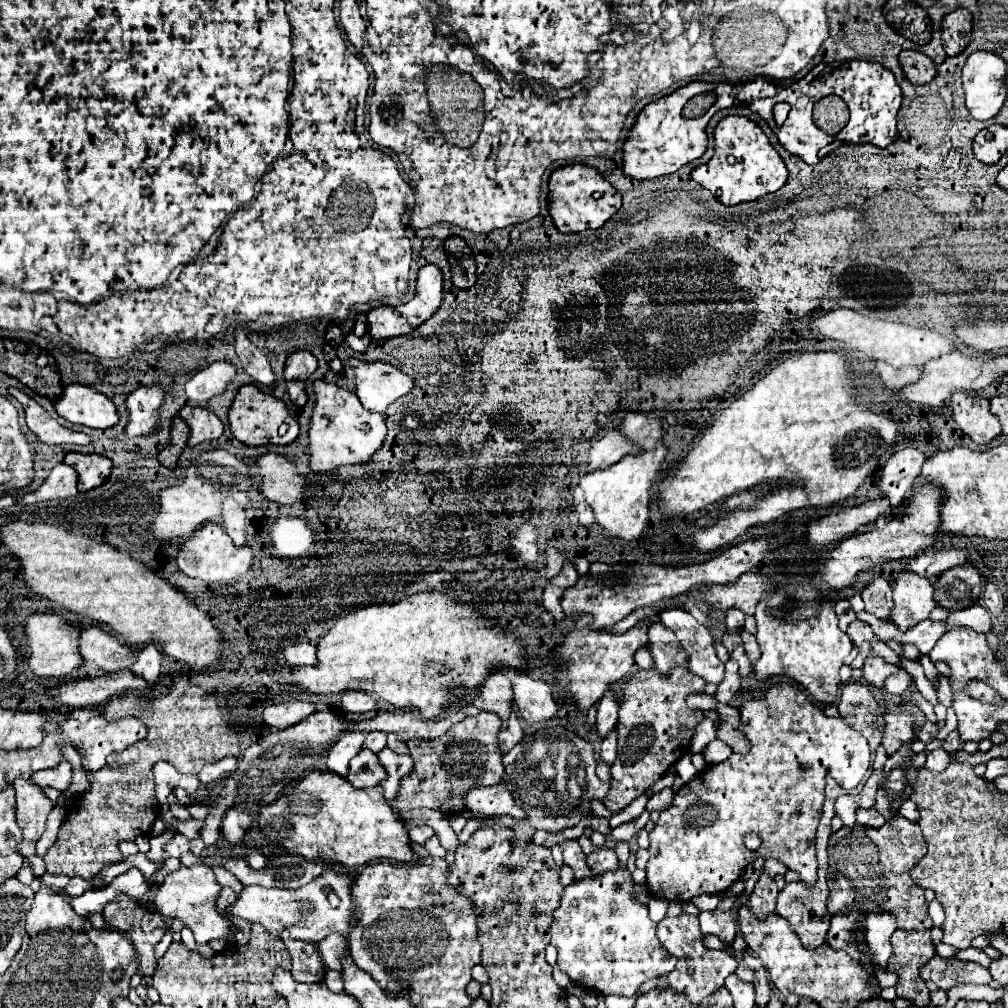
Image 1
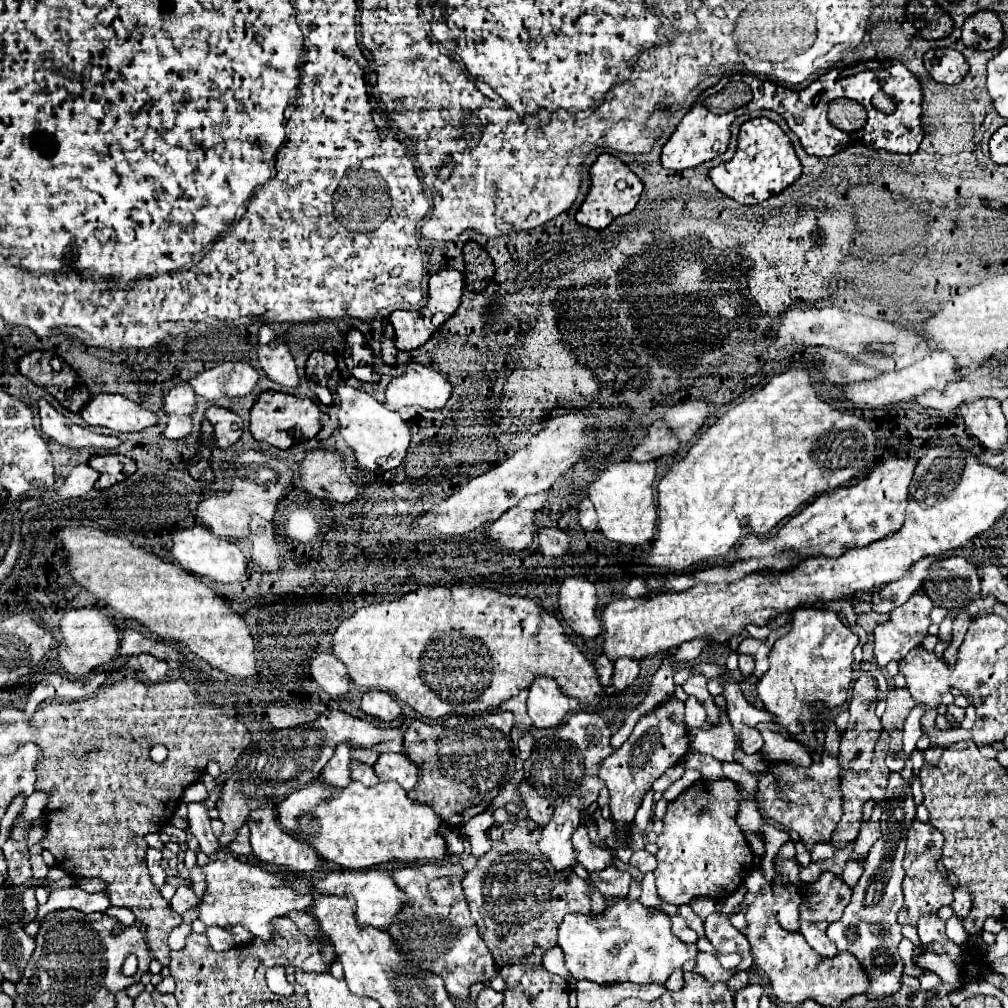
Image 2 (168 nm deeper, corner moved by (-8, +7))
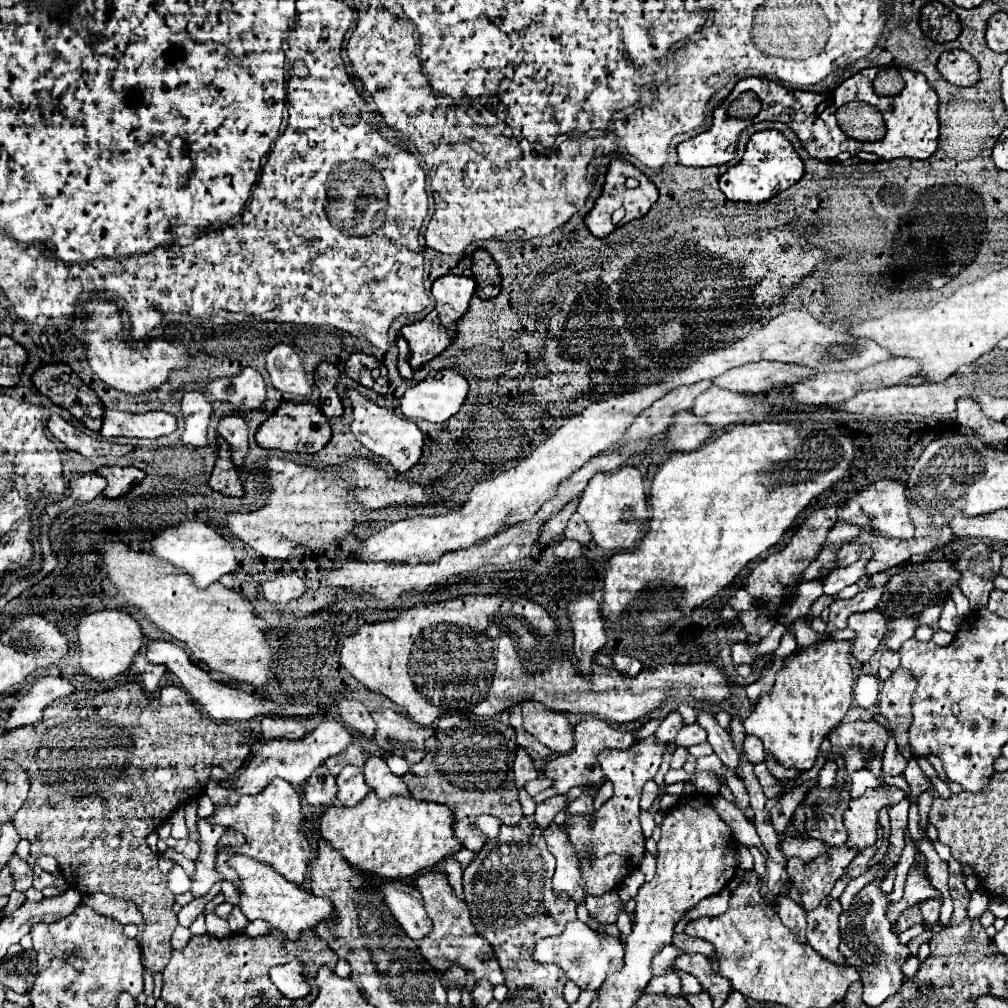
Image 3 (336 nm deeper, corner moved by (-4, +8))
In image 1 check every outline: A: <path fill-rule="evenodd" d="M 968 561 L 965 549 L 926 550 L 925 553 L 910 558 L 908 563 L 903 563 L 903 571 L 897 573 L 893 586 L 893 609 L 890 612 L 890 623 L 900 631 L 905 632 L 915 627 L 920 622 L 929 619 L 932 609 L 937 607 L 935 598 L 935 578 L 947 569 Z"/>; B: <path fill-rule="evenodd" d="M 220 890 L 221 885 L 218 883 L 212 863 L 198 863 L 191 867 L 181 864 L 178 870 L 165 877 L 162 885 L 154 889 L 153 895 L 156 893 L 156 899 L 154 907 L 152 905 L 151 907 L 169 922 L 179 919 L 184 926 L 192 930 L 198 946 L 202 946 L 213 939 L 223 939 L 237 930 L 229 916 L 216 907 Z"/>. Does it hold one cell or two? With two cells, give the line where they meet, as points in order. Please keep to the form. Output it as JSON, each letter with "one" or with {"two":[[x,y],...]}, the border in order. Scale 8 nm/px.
{"A":{"two":[[903,571],[926,576],[933,581]]},"B":"one"}

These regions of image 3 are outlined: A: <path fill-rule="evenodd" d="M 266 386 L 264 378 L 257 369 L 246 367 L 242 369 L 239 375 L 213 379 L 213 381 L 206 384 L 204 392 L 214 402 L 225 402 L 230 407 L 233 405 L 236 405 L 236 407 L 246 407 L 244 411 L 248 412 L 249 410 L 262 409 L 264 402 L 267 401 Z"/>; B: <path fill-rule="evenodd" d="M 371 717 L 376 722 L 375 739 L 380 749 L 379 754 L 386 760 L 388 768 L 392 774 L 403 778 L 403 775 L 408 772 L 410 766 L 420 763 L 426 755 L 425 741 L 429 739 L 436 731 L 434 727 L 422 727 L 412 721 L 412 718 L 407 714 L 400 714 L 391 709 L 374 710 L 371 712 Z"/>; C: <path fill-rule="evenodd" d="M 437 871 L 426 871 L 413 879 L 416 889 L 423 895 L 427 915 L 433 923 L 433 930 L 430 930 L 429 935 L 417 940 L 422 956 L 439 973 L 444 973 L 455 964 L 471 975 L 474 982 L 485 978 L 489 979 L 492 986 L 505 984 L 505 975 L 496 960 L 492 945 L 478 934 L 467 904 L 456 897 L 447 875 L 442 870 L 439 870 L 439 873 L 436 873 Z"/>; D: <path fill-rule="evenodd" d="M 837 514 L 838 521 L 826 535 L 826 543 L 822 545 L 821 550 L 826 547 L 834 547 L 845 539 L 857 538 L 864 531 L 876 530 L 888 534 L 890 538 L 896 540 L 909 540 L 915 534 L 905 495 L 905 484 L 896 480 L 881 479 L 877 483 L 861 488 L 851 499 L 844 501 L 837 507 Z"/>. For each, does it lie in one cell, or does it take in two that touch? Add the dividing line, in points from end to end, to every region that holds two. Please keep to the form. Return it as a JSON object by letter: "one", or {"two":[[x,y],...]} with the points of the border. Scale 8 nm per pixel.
{"A":"one","B":{"two":[[385,758],[389,755],[401,756],[411,765]]},"C":"one","D":{"two":[[838,521],[841,519],[864,528],[870,526],[873,529]]}}

